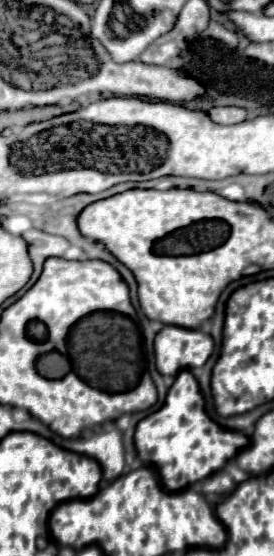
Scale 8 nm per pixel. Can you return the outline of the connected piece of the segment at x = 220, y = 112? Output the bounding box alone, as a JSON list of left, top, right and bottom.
[209,107,247,125]

